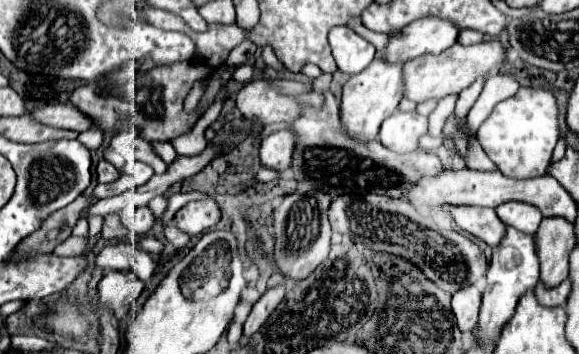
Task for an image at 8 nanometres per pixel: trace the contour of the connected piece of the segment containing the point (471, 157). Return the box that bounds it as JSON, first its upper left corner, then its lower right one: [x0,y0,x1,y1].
[465,140,493,170]

